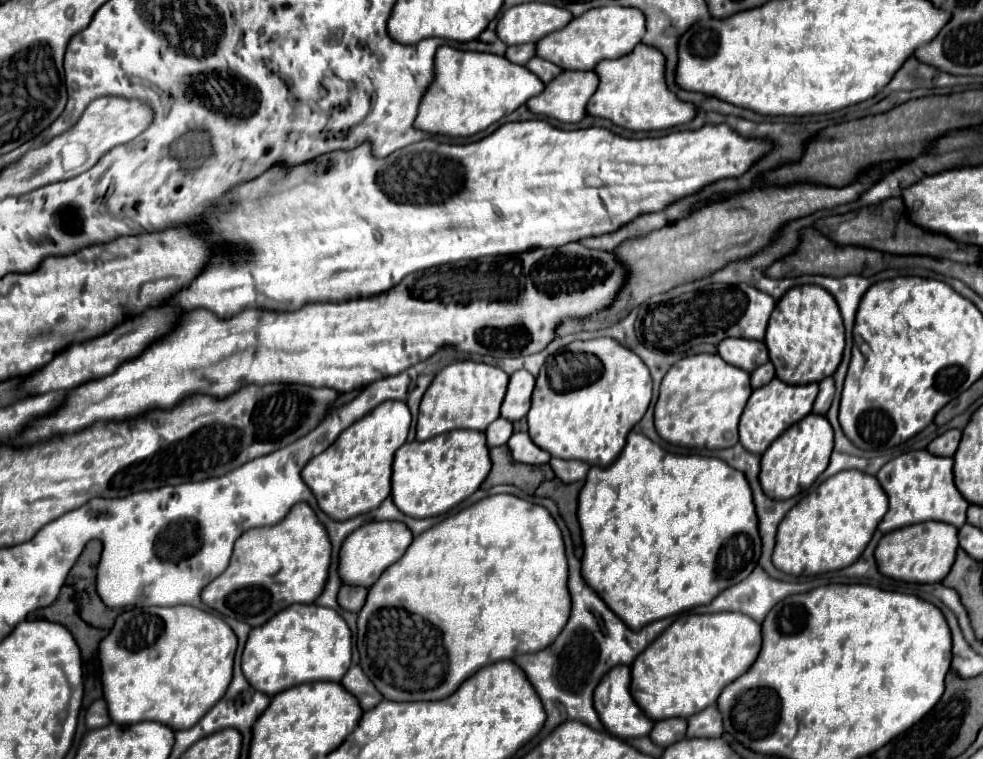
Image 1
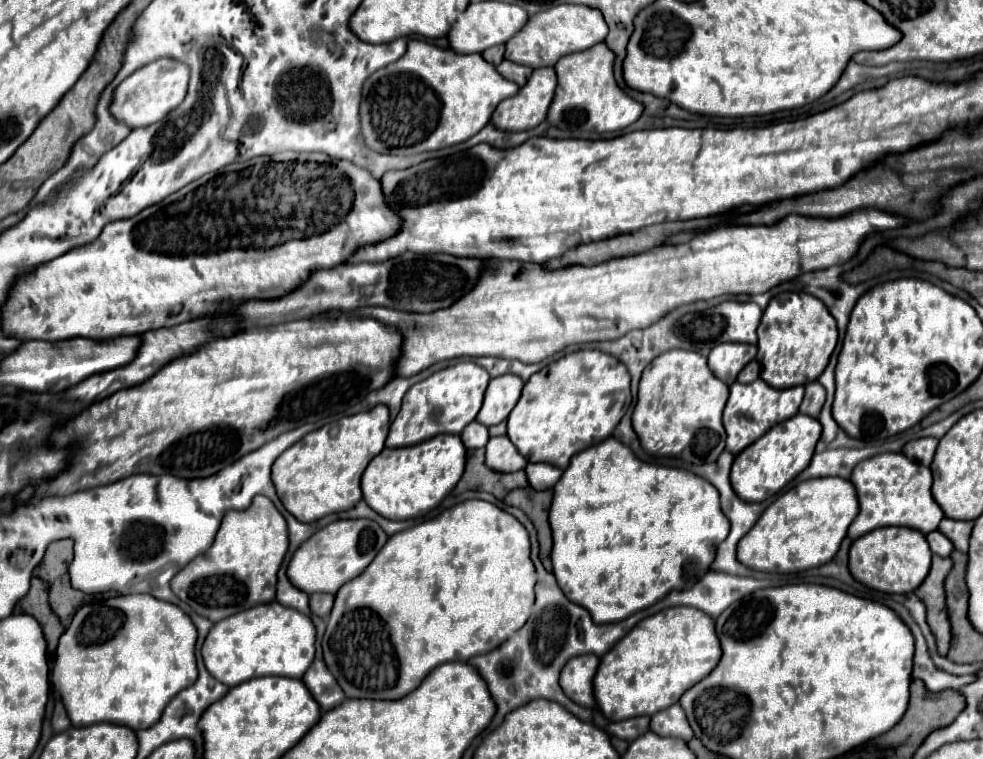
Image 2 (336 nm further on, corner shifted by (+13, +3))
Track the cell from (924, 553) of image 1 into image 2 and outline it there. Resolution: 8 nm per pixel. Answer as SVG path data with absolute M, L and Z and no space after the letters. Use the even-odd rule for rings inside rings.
M881 527L853 541L849 549L849 571L859 583L875 591L911 593L927 577L931 567L931 557L933 555L921 531L905 527Z

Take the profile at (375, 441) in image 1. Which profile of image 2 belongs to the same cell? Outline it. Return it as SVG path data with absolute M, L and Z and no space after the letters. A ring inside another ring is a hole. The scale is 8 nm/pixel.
M375 405L369 411L349 415L337 423L307 433L283 451L271 469L271 479L285 509L301 523L313 523L325 515L347 511L361 501L361 475L369 461L385 447L389 433L389 409Z

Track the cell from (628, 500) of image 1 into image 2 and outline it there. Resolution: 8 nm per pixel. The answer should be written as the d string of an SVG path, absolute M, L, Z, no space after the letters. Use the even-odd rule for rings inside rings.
M607 437L605 441L591 445L589 449L577 453L577 457L573 457L573 461L563 471L561 479L555 485L553 503L551 503L551 509L549 509L549 523L551 523L551 529L553 529L553 551L551 551L553 575L555 575L561 591L565 593L565 597L569 597L569 601L585 607L591 613L595 623L623 621L629 615L651 607L653 603L657 603L659 599L663 599L667 593L675 591L675 589L693 587L695 581L709 571L709 565L715 559L717 545L729 535L729 521L719 507L719 493L717 493L717 489L713 489L713 485L709 485L709 481L693 475L687 469L675 469L675 467L663 467L663 465L639 461L633 453L629 453L627 445L619 443L613 437Z

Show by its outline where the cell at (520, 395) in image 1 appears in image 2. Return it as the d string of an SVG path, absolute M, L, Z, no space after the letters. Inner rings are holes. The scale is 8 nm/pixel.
M507 373L491 379L477 421L481 421L481 425L485 427L499 425L501 421L505 421L511 409L515 407L515 403L519 401L521 389L523 389L523 381L517 375Z

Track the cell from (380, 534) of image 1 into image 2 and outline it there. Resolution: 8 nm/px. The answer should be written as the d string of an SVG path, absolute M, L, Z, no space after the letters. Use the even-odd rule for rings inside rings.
M345 519L329 523L327 527L313 533L293 553L287 567L289 581L305 593L337 593L337 589L349 579L357 577L385 545L385 531L369 519Z

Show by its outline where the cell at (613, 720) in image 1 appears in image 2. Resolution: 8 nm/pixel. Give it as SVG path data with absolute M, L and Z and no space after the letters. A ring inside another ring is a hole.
M581 655L569 659L565 663L565 669L561 671L561 689L565 689L565 695L573 697L577 705L589 705L589 709L595 711L595 725L603 727L609 721L605 721L593 705L593 677L597 667L599 667L597 655Z

